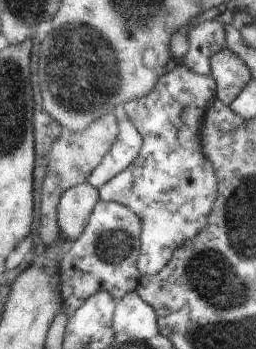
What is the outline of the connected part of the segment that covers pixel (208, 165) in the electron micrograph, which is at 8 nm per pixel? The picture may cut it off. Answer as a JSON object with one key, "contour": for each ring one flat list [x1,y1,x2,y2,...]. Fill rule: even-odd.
{"contour":[[180,64,166,74,160,75,155,87,142,98,129,100,124,106,129,121,142,135,142,148,133,163,104,183,99,189,100,199,125,205,142,223,140,233,140,254,137,267,142,276,150,276,161,271,175,249,188,239,195,237,208,222,218,190,212,163,202,152,202,121,209,101,216,97,216,83,213,76,199,75]]}

